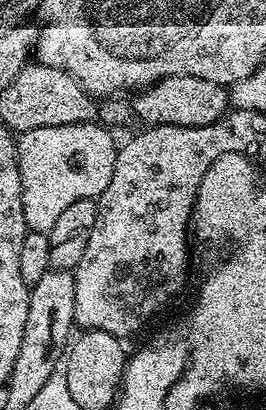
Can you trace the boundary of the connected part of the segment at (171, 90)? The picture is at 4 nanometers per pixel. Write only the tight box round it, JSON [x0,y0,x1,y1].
[99,76,230,127]

